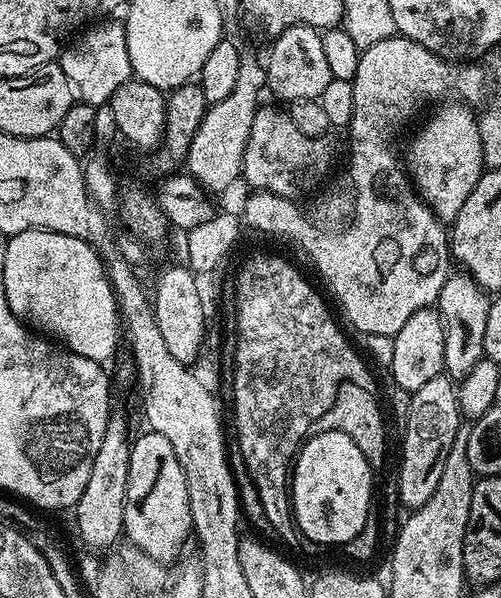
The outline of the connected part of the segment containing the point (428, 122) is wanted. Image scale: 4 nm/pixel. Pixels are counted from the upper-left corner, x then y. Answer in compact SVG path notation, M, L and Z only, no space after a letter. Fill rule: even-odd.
M462 102L440 103L418 125L419 133L405 148L405 167L415 191L435 211L437 219L444 222L455 221L461 206L465 206L465 198L469 198L485 171L479 122L476 113L471 112L474 111Z

